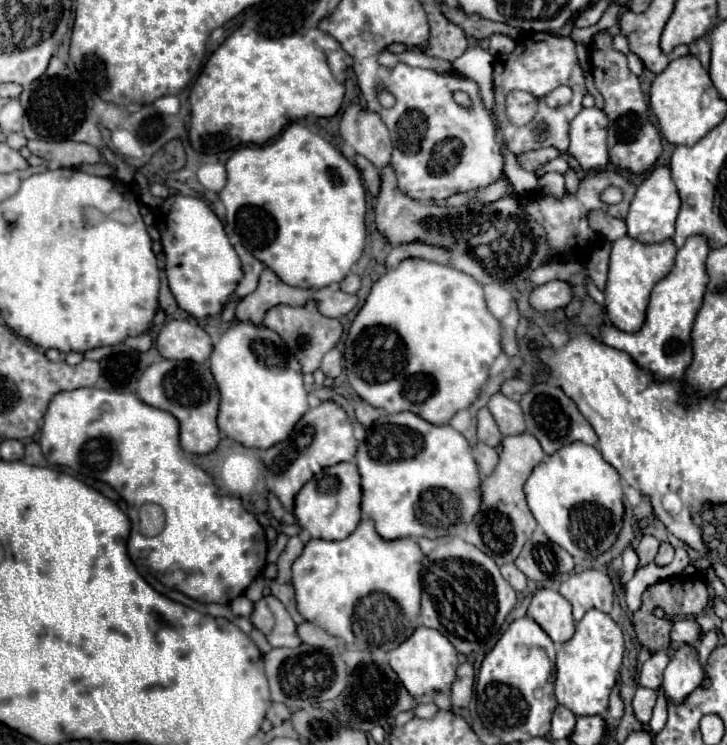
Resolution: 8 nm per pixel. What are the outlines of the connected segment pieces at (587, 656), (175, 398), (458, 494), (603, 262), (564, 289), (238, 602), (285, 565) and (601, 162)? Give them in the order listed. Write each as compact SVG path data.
M590 610L576 624L574 636L560 644L556 656L556 680L554 694L556 702L572 710L576 716L602 714L608 708L610 690L618 678L618 668L624 656L624 638L616 622L604 614Z
M160 360L148 366L138 382L138 398L154 408L170 412L180 422L180 446L192 454L208 454L218 446L220 432L216 426L218 388L210 374L208 362Z
M414 412L384 414L368 428L364 446L366 450L358 450L356 454L356 466L362 478L360 510L374 520L380 536L396 540L400 536L440 538L446 534L462 534L464 526L476 514L476 508L480 508L480 474L472 458L472 448L460 432L448 424L430 424Z
M604 242L604 244L600 244L598 248L594 248L594 252L592 252L592 256L590 256L590 262L588 262L590 280L592 280L600 290L606 288L608 258L610 258L610 244Z
M552 280L542 286L536 286L528 298L530 306L538 312L550 312L556 308L564 308L570 300L572 300L570 284L562 280Z
M242 594L242 596L238 596L236 600L230 602L230 608L232 608L232 612L234 612L236 616L244 616L244 618L248 618L248 616L254 612L254 602L248 600L248 598Z
M292 536L286 544L286 550L280 554L280 558L276 562L278 564L278 578L276 578L278 582L282 582L282 584L290 582L290 566L302 554L302 550L304 550L304 544L302 544L300 536Z
M582 108L570 124L570 154L584 170L602 170L608 164L608 120L598 108Z

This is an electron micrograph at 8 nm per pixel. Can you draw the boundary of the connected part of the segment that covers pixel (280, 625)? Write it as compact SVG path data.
M266 596L264 602L266 602L266 606L270 608L270 612L272 612L272 616L274 616L274 628L272 628L272 632L266 632L266 640L268 640L274 648L278 648L278 646L296 648L296 644L300 644L302 640L298 638L298 634L296 634L296 624L294 624L294 620L290 618L290 614L286 612L284 604L282 604L278 598L274 598L274 596Z

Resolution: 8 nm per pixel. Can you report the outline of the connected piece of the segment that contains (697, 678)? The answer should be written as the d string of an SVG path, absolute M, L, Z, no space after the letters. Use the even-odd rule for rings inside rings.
M682 644L674 656L670 658L670 664L664 670L664 692L666 698L680 702L684 700L692 690L696 690L704 680L704 666L700 664L698 650L694 644Z

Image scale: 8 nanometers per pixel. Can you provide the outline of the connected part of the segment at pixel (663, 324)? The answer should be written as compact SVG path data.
M690 236L686 244L678 250L674 268L652 288L650 304L646 308L646 320L642 328L636 332L624 332L614 324L606 322L600 330L600 342L630 354L636 366L640 366L644 372L650 372L654 380L660 380L660 382L682 380L692 360L690 330L692 330L696 312L702 304L704 288L708 282L706 266L704 266L708 252L710 248L704 236Z

